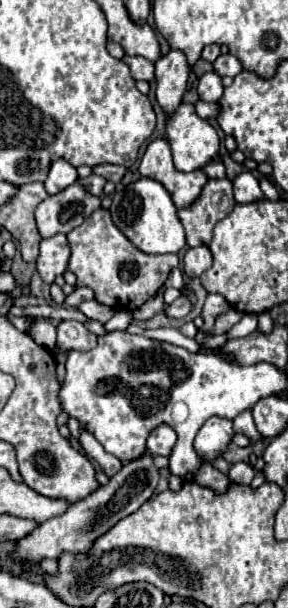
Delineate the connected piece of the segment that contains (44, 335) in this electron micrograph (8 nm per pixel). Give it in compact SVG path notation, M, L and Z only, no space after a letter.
M33 319L27 335L31 335L31 339L37 345L47 347L49 351L55 349L55 327L53 327L51 321L47 321L47 319Z

